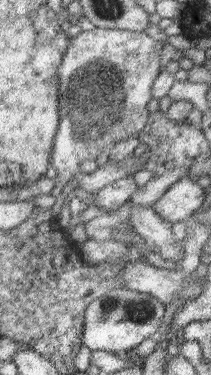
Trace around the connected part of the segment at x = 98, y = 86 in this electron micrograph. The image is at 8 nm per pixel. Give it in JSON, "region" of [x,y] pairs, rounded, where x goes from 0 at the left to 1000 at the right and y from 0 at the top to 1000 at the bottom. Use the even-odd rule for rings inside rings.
{"region":[[[450,72],[441,80],[389,83],[374,93],[327,101],[327,120],[313,144],[299,149],[299,165],[284,168],[284,336],[265,355],[261,389],[246,395],[246,448],[265,451],[265,493],[303,493],[336,480],[341,472],[379,461],[379,440],[431,445],[460,427],[464,413],[502,408],[507,413],[545,395],[569,376],[626,365],[626,360],[664,357],[673,344],[692,339],[706,320],[706,299],[697,293],[701,275],[730,259],[730,219],[754,208],[758,192],[758,133],[768,133],[768,112],[735,107],[692,85],[635,85],[616,80],[569,80],[531,75]]]}

